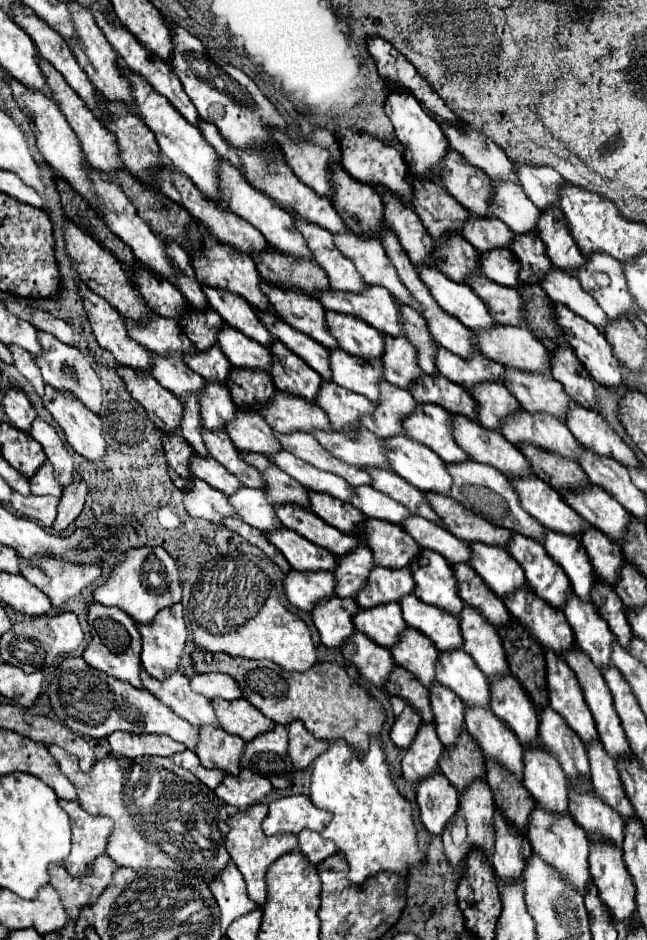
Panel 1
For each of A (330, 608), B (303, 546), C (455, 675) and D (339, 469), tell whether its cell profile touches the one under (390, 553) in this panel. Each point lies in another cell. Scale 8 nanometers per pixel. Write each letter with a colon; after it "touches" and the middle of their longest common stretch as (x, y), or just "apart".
A: apart
B: apart
C: apart
D: apart

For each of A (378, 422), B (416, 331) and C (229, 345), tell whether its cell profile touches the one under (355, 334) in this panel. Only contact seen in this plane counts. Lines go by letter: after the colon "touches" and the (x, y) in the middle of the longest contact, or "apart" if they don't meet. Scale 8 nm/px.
A: apart
B: apart
C: apart

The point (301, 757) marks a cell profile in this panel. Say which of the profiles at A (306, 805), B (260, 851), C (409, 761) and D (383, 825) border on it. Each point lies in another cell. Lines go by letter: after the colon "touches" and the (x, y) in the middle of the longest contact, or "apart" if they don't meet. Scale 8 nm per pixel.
A: apart
B: apart
C: apart
D: touches (321, 753)

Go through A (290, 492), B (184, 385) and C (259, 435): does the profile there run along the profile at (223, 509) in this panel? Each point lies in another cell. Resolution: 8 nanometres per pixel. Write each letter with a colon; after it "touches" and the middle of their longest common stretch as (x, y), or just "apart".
A: apart
B: apart
C: apart

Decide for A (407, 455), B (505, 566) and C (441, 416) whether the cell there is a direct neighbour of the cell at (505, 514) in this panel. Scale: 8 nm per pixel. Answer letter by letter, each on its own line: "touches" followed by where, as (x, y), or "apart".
A: touches (451, 476)
B: apart
C: touches (458, 462)

